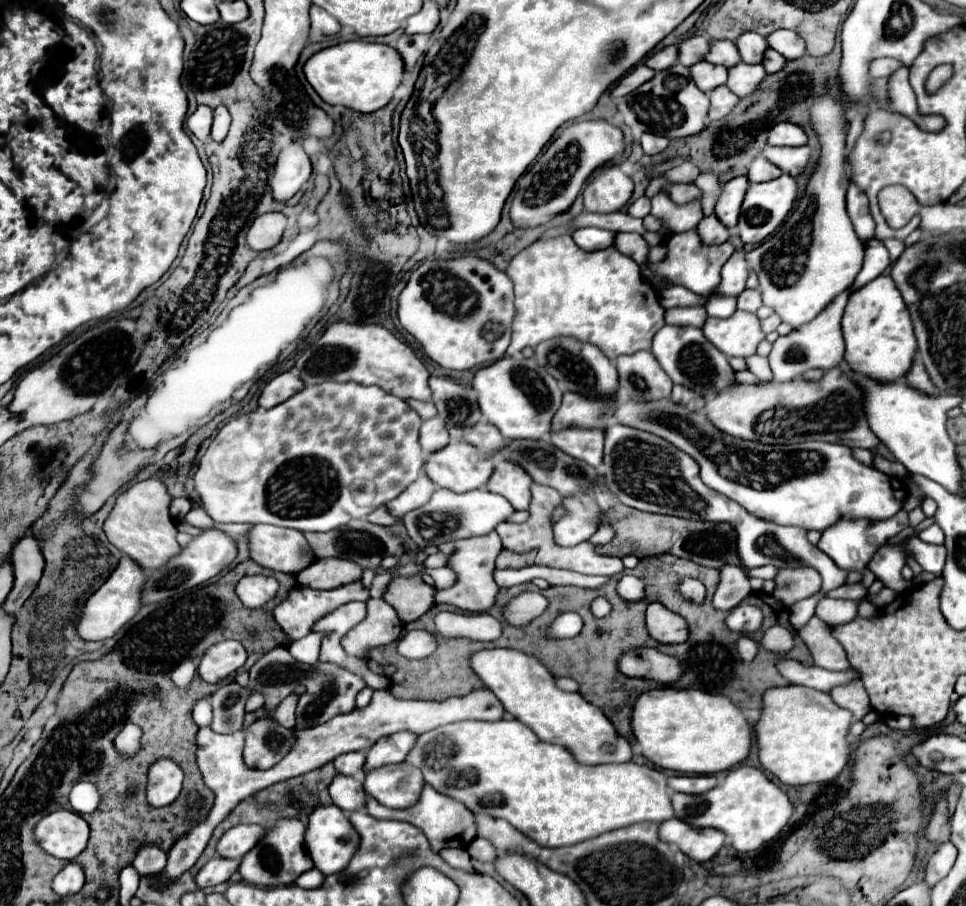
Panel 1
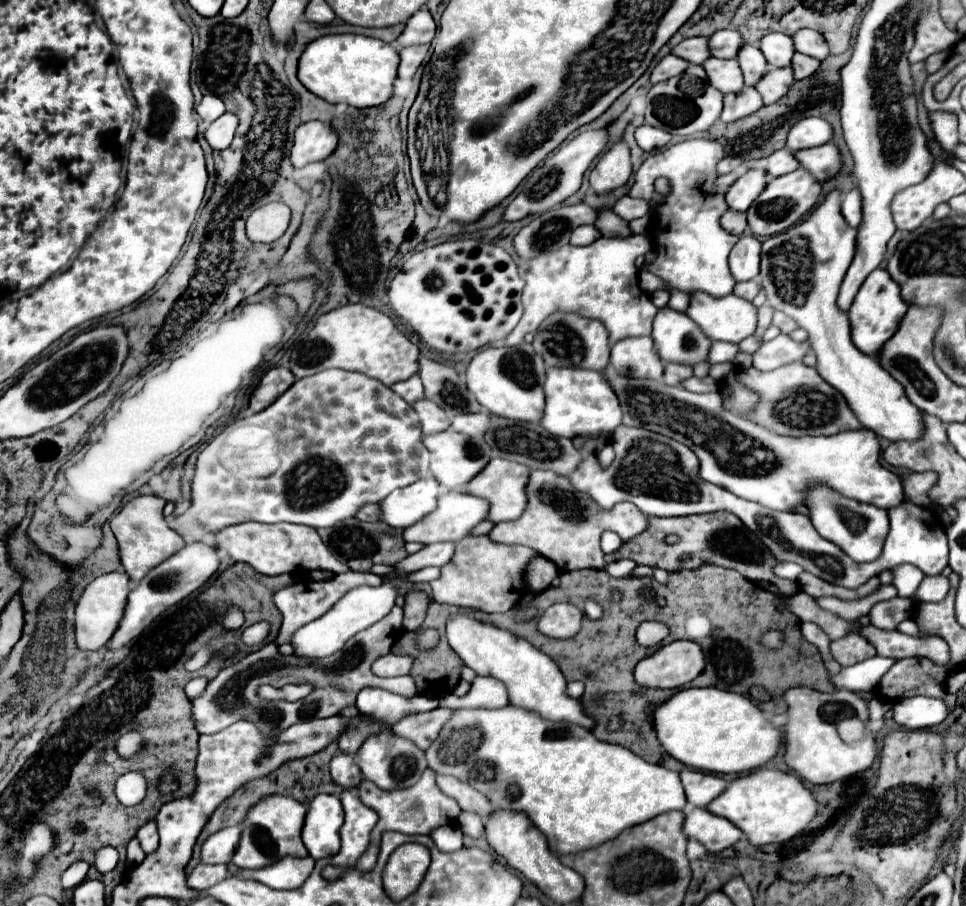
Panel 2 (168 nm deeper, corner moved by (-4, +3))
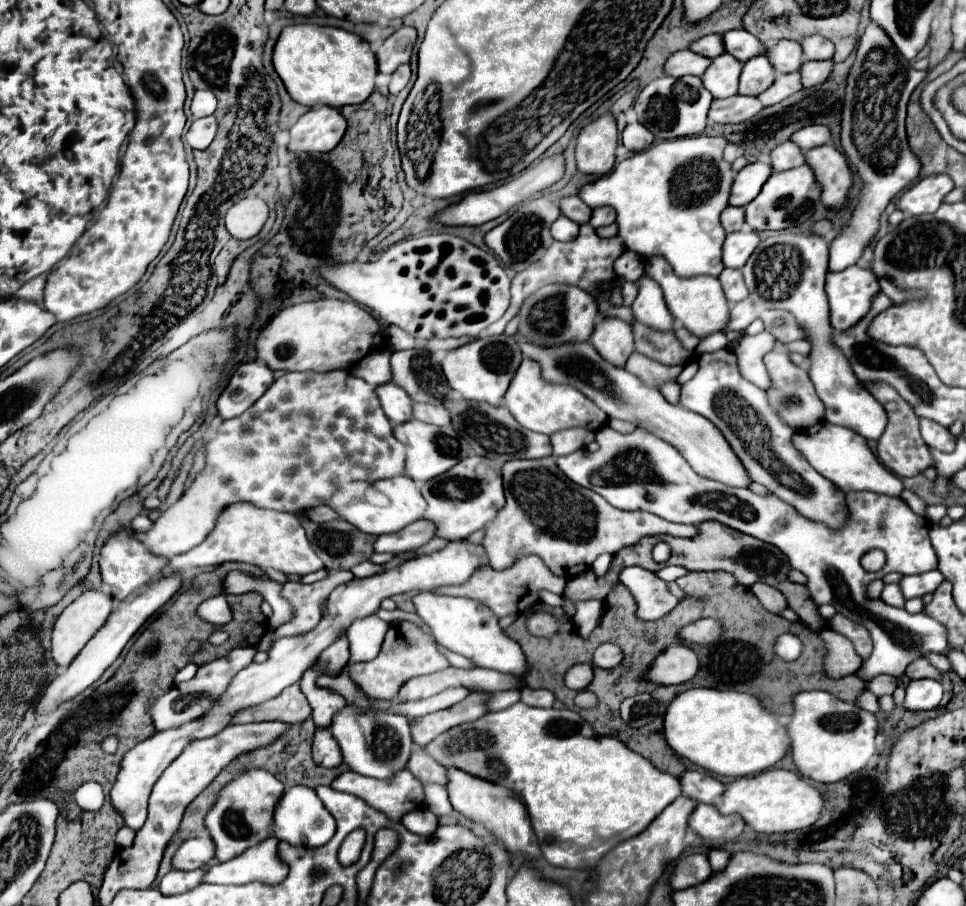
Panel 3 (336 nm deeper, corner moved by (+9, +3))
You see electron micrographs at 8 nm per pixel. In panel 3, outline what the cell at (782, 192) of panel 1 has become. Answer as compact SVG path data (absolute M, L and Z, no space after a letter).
M805 164L799 168L785 170L785 172L775 172L763 184L763 188L755 196L755 200L751 200L751 204L745 206L745 222L755 232L783 230L783 228L801 224L805 220L805 214L813 212L813 206L819 200L819 196L821 196L821 188L815 182L811 168L807 168Z

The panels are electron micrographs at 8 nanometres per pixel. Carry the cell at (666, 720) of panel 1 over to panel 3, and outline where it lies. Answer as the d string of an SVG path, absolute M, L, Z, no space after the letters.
M691 688L677 694L663 718L663 730L667 746L675 756L687 758L689 762L721 776L741 778L747 774L757 774L771 768L777 760L781 760L789 748L787 730L777 722L773 714L769 714L755 696L733 692L733 690L713 690L713 688Z

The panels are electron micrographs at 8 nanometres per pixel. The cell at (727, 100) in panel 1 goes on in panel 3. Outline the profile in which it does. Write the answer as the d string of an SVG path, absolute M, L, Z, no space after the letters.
M731 96L725 100L713 100L709 108L709 120L717 124L729 124L729 122L745 122L751 116L755 116L763 104L755 96Z

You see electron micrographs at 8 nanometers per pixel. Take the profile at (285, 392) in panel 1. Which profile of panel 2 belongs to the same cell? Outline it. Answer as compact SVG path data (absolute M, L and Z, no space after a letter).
M278 366L278 368L270 368L262 380L258 382L258 386L254 388L252 396L250 396L250 402L248 402L248 408L252 412L260 412L264 410L266 406L270 406L278 396L282 396L292 384L296 382L296 378L292 376L290 370Z

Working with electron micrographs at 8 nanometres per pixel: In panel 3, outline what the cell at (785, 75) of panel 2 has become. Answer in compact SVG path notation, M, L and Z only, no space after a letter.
M789 72L789 74L777 74L775 82L765 90L761 92L757 98L763 106L771 106L771 104L777 104L781 100L785 100L787 96L795 94L799 88L803 88L799 84L799 72Z

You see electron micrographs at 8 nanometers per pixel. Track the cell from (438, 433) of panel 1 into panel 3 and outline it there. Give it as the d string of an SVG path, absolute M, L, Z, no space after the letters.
M383 384L375 388L381 406L393 424L405 424L413 420L413 400L397 384Z

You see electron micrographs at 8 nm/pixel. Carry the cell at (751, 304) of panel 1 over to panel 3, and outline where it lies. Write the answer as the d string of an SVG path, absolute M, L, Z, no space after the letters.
M725 268L725 270L719 274L719 282L721 282L723 292L725 292L725 296L727 296L727 300L729 300L731 304L741 302L741 300L745 300L745 298L749 296L749 290L747 290L747 286L745 286L745 282L743 282L741 270Z

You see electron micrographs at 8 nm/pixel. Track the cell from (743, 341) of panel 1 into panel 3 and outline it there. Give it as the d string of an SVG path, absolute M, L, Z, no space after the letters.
M651 258L645 266L645 274L661 286L667 308L669 308L675 324L687 328L697 338L707 338L715 332L725 332L725 328L729 324L729 304L727 304L727 298L725 298L717 278L711 278L711 276L679 278L679 276L675 276L675 272L671 272L671 266L663 258Z

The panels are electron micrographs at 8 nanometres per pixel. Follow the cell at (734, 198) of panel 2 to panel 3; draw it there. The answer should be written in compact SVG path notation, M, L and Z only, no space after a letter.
M763 162L747 164L733 180L729 204L731 206L745 206L749 204L761 190L761 186L767 182L771 174L771 166Z

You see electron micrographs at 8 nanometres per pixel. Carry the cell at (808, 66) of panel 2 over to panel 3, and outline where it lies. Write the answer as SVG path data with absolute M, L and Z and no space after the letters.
M805 62L801 66L801 84L803 88L811 88L815 84L819 84L819 80L827 80L827 72L831 72L833 62Z

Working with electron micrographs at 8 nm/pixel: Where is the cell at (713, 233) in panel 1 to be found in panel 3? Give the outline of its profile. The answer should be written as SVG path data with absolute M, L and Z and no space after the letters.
M727 206L723 212L721 212L721 224L725 228L725 232L737 232L745 226L745 220L743 220L743 208L733 208L733 206Z

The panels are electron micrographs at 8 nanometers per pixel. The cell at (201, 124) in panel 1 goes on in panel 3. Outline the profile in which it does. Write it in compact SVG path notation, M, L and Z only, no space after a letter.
M197 90L193 100L191 100L191 114L195 118L203 118L203 116L211 116L217 108L217 100L213 96L211 90Z

